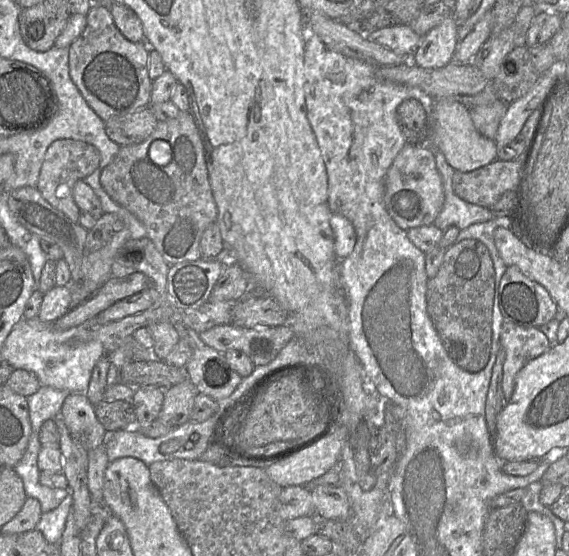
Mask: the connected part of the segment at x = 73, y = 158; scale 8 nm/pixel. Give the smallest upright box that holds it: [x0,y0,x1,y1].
[36,139,100,223]

